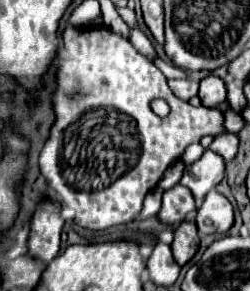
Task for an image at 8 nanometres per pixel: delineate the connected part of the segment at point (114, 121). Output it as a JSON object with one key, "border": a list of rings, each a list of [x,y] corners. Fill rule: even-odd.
{"border":[[[69,25],[63,33],[63,43],[65,51],[59,55],[61,67],[55,91],[57,121],[39,157],[41,175],[47,179],[57,197],[61,197],[61,201],[75,211],[75,223],[81,227],[101,231],[111,225],[135,221],[143,209],[145,195],[159,183],[163,171],[177,161],[191,143],[199,143],[207,135],[217,137],[227,133],[223,127],[225,117],[219,109],[203,105],[193,107],[187,101],[177,99],[171,93],[165,75],[141,53],[137,53],[131,41],[119,37],[107,27],[83,29]],[[155,99],[165,99],[169,103],[171,113],[167,117],[155,115],[151,109]]]}

